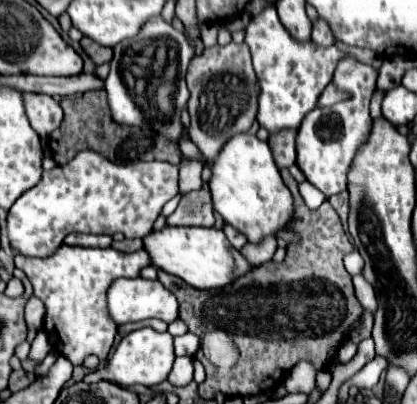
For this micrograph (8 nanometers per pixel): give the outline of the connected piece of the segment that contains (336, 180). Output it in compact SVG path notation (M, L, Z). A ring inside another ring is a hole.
M354 57L342 59L338 63L336 73L334 73L334 83L342 89L348 91L348 99L328 107L328 109L314 109L306 119L302 121L298 129L298 139L296 139L296 151L298 151L298 167L306 175L306 179L326 195L326 199L334 193L340 193L348 185L348 171L354 163L354 157L358 149L368 141L368 135L372 131L372 117L368 111L370 97L376 89L376 77L378 73Z

